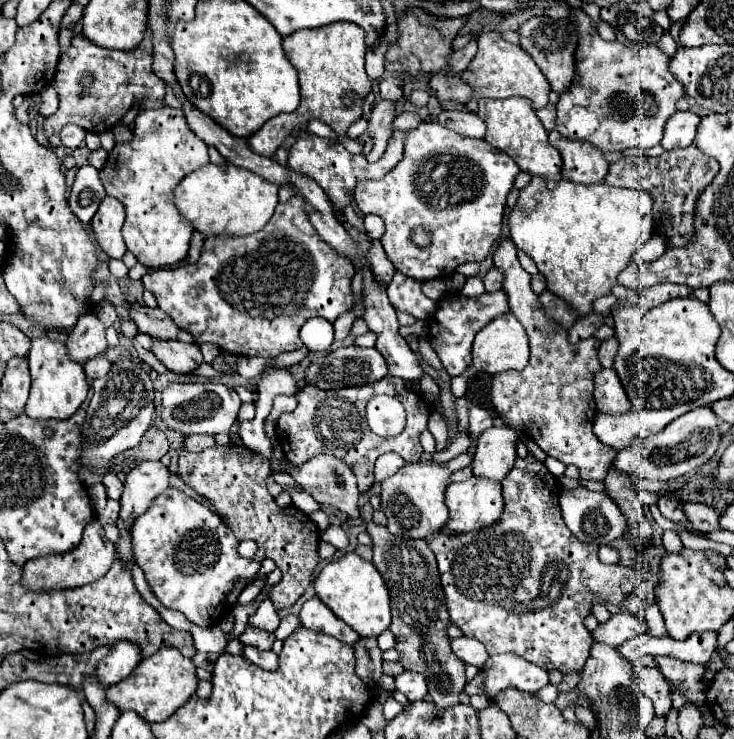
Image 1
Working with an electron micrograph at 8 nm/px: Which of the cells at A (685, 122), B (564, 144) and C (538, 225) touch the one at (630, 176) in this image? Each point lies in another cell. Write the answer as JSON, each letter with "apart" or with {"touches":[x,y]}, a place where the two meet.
{"A":{"touches":[679,147]},"B":{"touches":[607,171]},"C":{"touches":[637,189]}}

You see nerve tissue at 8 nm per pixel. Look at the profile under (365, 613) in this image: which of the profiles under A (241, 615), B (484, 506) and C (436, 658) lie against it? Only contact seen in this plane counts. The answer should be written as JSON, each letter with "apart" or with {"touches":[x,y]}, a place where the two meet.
{"A":"apart","B":"apart","C":{"touches":[388,591]}}

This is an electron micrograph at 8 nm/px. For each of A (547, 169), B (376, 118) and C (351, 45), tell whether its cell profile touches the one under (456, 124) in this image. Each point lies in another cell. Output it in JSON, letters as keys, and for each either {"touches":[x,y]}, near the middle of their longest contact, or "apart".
{"A":{"touches":[484,123]},"B":"apart","C":"apart"}

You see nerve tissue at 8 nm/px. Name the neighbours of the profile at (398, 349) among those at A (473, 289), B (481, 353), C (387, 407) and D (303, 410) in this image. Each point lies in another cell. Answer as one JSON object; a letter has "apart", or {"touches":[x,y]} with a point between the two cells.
{"A":"apart","B":"apart","C":"apart","D":{"touches":[397,376]}}

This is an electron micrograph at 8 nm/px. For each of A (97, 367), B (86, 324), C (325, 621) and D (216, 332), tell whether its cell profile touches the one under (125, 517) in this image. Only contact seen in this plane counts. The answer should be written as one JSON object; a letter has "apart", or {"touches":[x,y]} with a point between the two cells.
{"A":"apart","B":"apart","C":"apart","D":"apart"}

